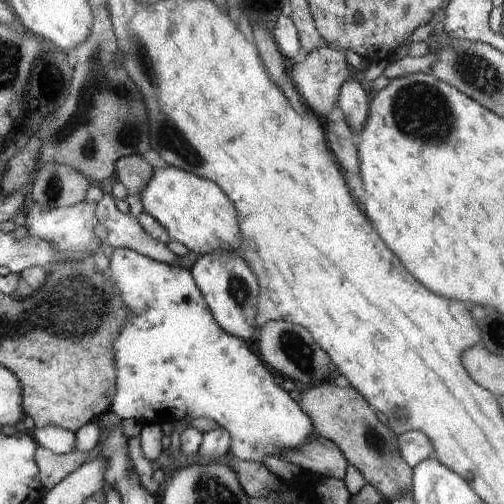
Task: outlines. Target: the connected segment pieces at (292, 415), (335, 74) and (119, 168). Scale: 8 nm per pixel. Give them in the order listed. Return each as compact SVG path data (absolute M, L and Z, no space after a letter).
M130 248L114 249L106 275L120 292L122 302L132 308L134 316L126 324L124 334L120 328L112 346L116 364L112 412L120 419L134 418L142 424L186 416L192 419L210 418L230 433L229 455L258 464L262 464L266 456L280 456L302 448L304 440L308 440L314 431L313 422L290 393L276 384L273 372L250 351L250 344L220 328L190 271L184 267L160 264Z
M328 45L312 50L302 62L294 64L291 79L297 92L300 94L304 104L323 121L334 110L334 106L338 104L338 94L340 94L342 84L348 82L350 76L352 76L350 75L349 65L342 51L334 50Z
M141 155L125 156L115 162L114 176L127 188L127 194L140 195L153 174L154 168Z

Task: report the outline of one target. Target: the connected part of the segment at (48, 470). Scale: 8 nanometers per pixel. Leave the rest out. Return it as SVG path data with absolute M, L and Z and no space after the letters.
M97 445L89 452L74 451L70 454L54 454L48 448L37 446L35 450L36 464L39 468L39 478L43 488L52 490L64 478L78 470L89 460L94 460L102 452L102 446Z

